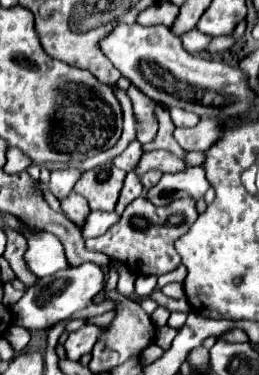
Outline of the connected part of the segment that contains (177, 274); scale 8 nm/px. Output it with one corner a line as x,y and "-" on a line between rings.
180,264
173,271
158,277
158,281
157,281
158,284
154,292
161,291
164,285
171,283
171,282
178,282
178,283
183,284
186,276
187,276
187,269
183,264

